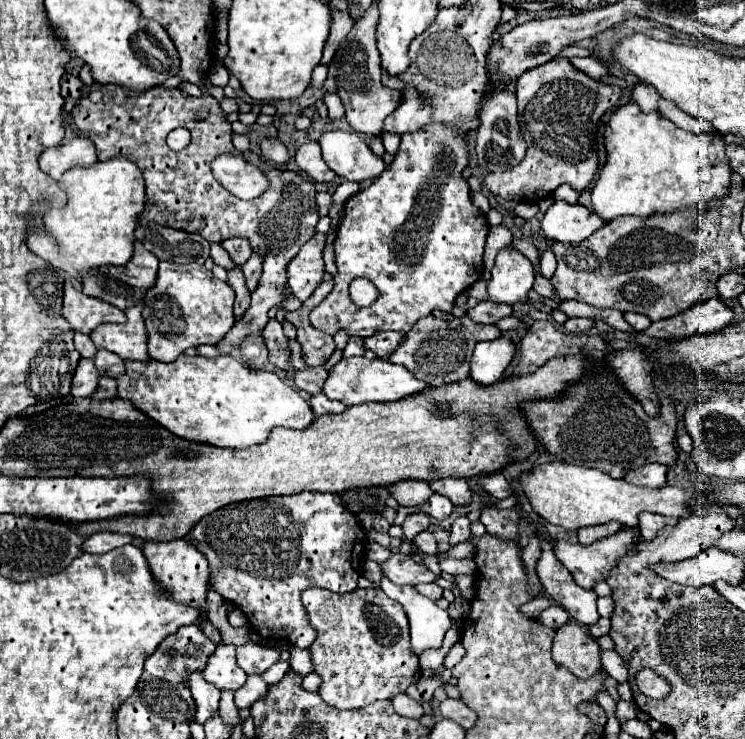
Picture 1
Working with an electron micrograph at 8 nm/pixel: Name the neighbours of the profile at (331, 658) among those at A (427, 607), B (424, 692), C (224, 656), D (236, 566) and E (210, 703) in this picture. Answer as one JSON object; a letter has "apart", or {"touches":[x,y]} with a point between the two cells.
{"A":{"touches":[406,617]},"B":{"touches":[411,683]},"C":"apart","D":{"touches":[306,610]},"E":"apart"}

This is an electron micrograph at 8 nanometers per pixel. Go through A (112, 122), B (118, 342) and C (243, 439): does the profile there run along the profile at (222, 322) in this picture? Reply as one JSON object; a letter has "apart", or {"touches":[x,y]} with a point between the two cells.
{"A":{"touches":[227,331]},"B":{"touches":[146,330]},"C":{"touches":[165,361]}}

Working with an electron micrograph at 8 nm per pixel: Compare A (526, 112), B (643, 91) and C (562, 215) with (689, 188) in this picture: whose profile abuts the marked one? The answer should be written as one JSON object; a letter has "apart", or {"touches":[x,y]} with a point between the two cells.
{"A":{"touches":[595,177]},"B":{"touches":[643,111]},"C":{"touches":[599,216]}}

